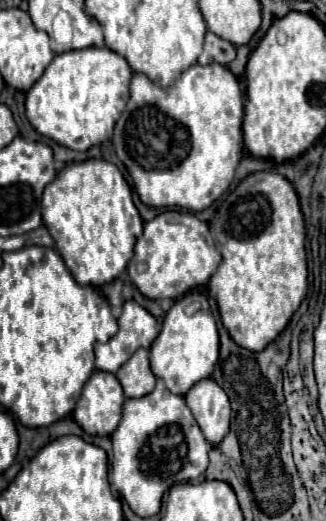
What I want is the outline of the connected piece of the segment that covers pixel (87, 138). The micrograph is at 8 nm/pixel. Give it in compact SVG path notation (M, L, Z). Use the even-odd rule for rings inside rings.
M83 48L57 54L39 82L27 92L25 114L31 126L45 138L77 152L111 138L113 126L129 100L133 70L127 60L107 48Z

